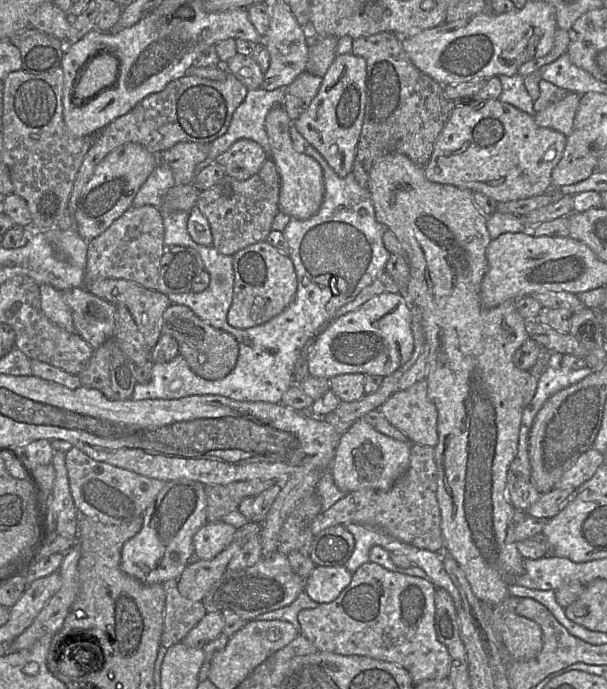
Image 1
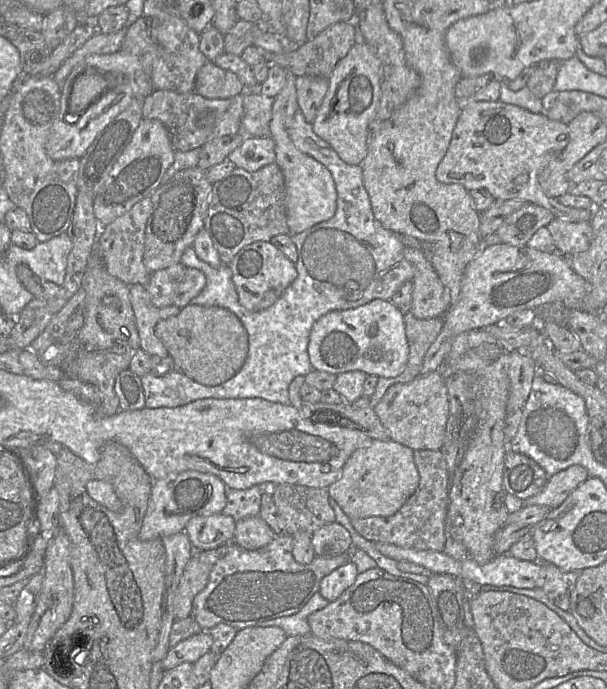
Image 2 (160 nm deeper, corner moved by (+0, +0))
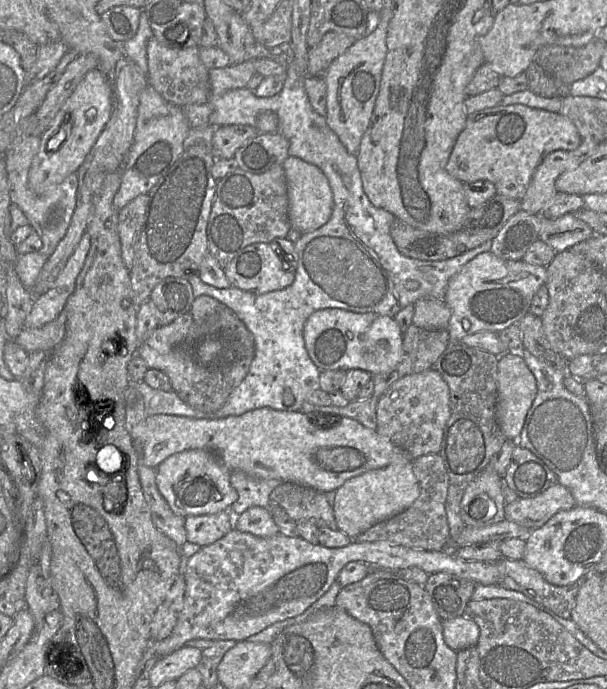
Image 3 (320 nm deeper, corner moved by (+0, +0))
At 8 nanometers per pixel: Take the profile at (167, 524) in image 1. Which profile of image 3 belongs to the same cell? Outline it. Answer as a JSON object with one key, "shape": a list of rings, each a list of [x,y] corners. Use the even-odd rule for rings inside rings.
{"shape":[[[201,449],[185,450],[165,459],[156,468],[156,484],[172,511],[183,518],[227,511],[238,498],[230,482],[230,471]]]}

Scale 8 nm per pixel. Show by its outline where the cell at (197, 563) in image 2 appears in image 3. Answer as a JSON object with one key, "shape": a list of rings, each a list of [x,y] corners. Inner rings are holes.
{"shape":[[[180,574],[153,617],[150,625],[151,643],[164,640],[172,633],[183,609],[185,592],[186,582],[184,575]]]}

